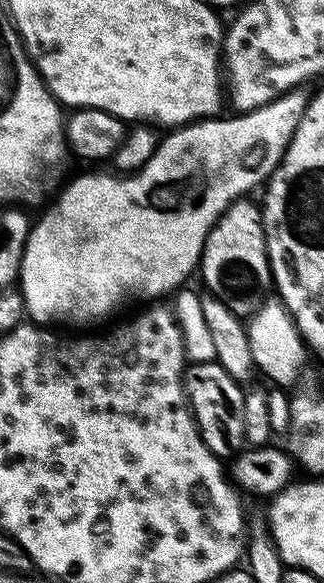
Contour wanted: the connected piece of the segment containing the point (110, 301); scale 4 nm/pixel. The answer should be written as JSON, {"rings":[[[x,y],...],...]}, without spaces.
{"rings":[[[289,92],[262,108],[233,113],[231,115],[233,118],[213,116],[173,129],[171,132],[165,133],[168,134],[165,138],[163,135],[159,139],[154,156],[150,156],[150,160],[141,170],[129,173],[127,176],[121,176],[116,172],[111,172],[112,174],[80,174],[65,190],[63,187],[55,195],[51,205],[47,207],[49,210],[37,222],[35,219],[34,225],[28,232],[28,243],[24,246],[24,259],[20,265],[18,290],[23,295],[27,317],[33,323],[51,324],[56,328],[64,328],[64,325],[92,326],[95,322],[110,317],[115,310],[122,309],[127,302],[136,302],[139,298],[163,299],[160,298],[163,294],[168,294],[175,286],[182,285],[191,274],[193,277],[194,271],[199,267],[200,253],[204,250],[204,242],[208,239],[208,233],[212,230],[213,224],[223,216],[226,208],[231,206],[233,202],[251,195],[248,193],[255,186],[263,187],[278,168],[278,164],[296,131],[296,122],[293,120],[298,120],[304,114],[306,102],[303,97],[300,99],[298,95],[299,93]]]}

